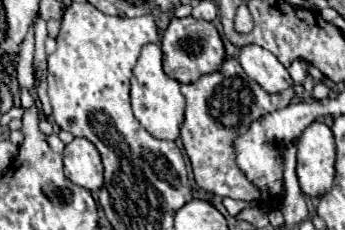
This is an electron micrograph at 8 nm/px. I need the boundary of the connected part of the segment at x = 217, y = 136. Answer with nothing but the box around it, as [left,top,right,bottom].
[180,59,296,207]

